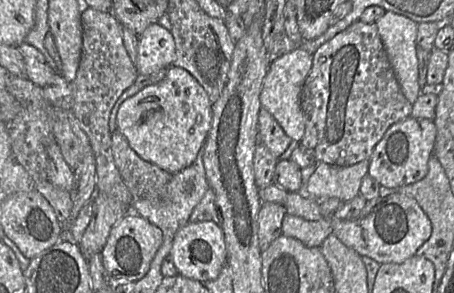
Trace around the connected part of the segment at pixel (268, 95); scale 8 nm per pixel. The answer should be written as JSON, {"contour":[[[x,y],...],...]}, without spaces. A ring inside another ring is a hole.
{"contour":[[[295,49],[272,61],[263,80],[260,94],[262,107],[280,124],[284,132],[296,142],[300,142],[305,133],[305,119],[301,108],[301,93],[306,77],[313,64],[313,54]]]}

